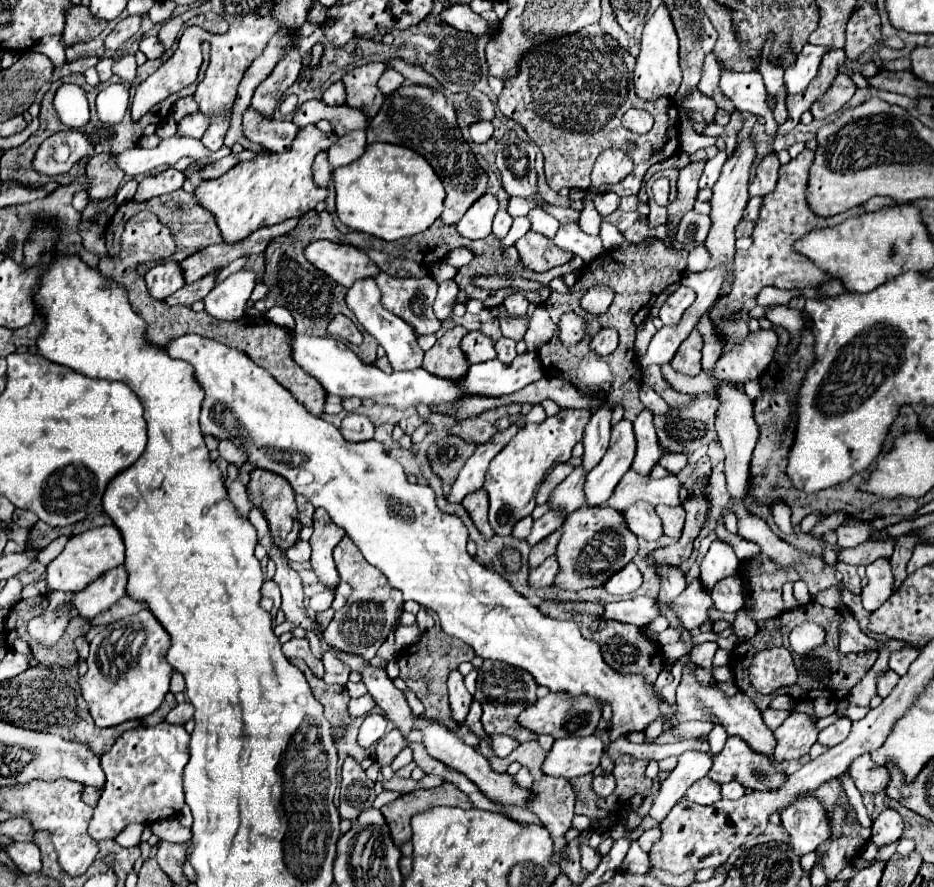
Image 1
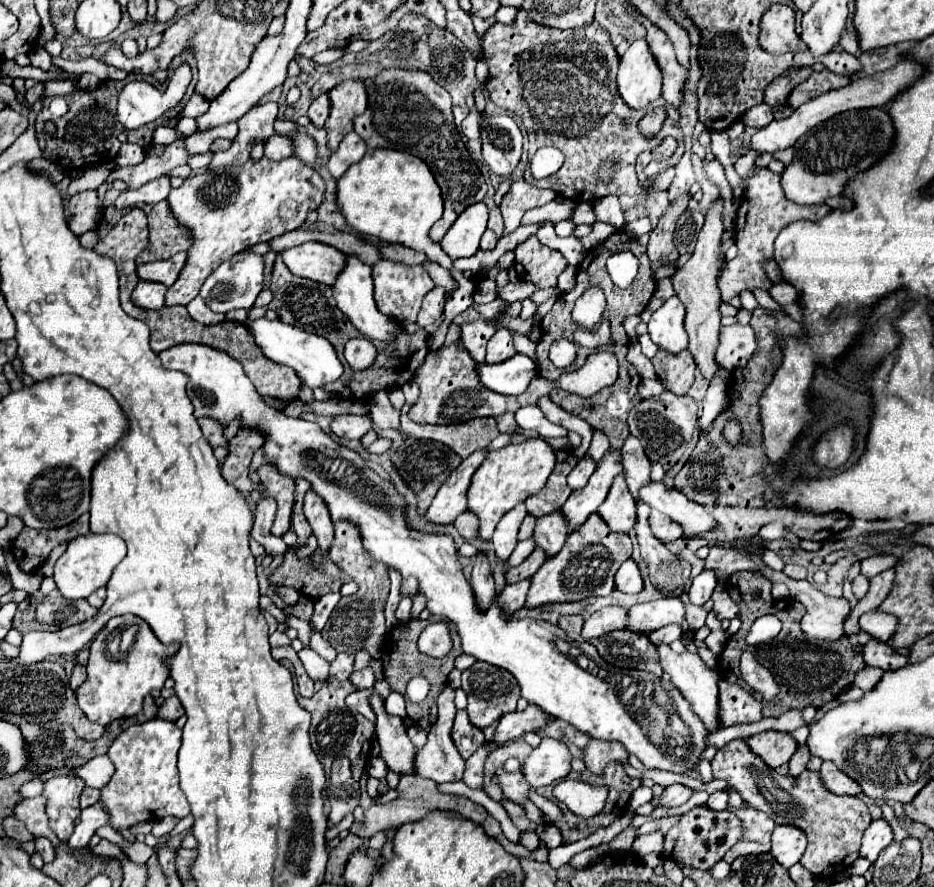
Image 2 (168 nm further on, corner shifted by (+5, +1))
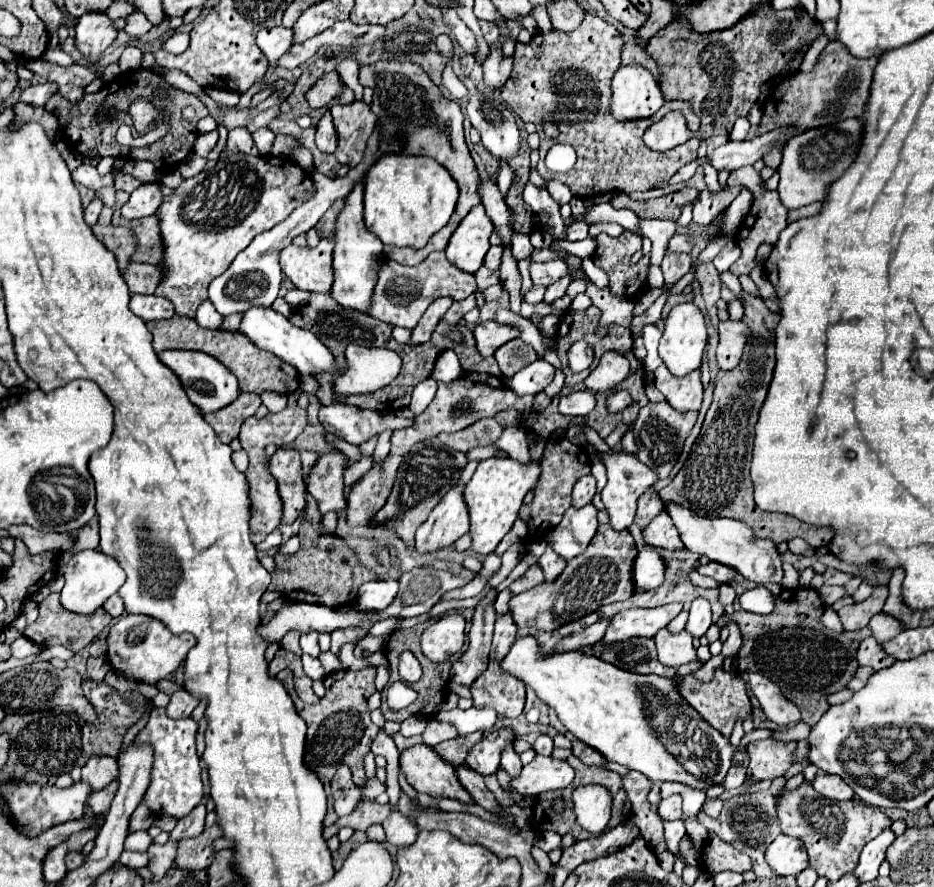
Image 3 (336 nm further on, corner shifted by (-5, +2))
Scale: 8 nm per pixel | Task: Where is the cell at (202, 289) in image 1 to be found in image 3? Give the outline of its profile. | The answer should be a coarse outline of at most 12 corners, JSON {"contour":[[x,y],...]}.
{"contour":[[230,152],[156,210],[156,296],[208,284],[316,192],[290,158]]}

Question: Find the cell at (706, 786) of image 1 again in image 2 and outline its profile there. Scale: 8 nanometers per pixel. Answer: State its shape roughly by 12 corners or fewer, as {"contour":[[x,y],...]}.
{"contour":[[670,785],[664,789],[660,805],[678,807],[692,797],[686,785]]}

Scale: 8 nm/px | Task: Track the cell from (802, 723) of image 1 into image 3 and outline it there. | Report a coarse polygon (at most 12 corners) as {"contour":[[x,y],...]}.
{"contour":[[748,744],[748,778],[774,780],[792,766],[796,744]]}

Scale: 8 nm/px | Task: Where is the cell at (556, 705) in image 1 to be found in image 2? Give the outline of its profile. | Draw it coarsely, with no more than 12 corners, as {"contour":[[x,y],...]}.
{"contour":[[538,707],[500,717],[490,749],[540,731],[550,717]]}

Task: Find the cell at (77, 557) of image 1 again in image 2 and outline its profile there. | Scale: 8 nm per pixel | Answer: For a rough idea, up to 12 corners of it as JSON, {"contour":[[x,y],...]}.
{"contour":[[114,533],[72,539],[54,565],[62,597],[86,599],[126,555]]}

